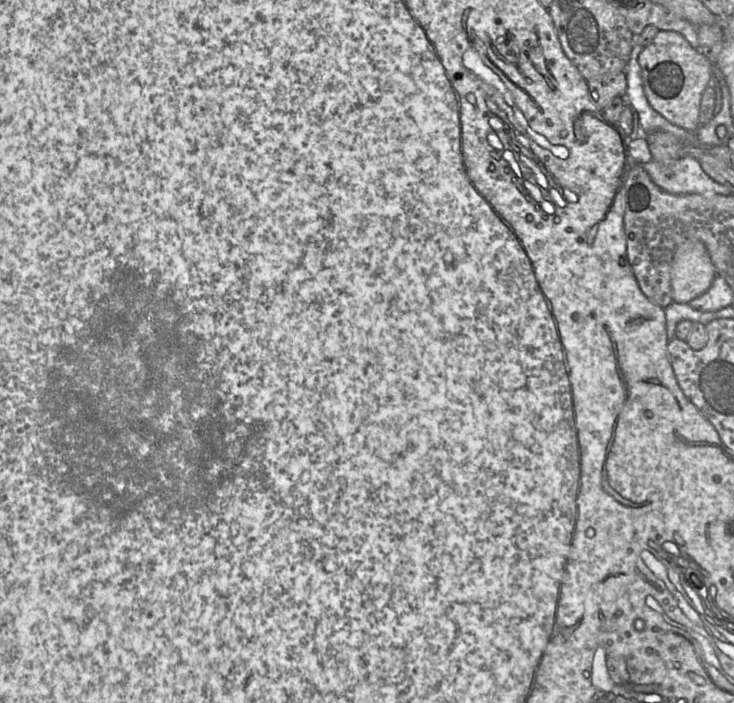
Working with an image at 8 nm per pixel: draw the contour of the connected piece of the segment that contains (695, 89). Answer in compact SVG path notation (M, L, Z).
M662 31L638 56L643 88L651 107L673 125L696 133L700 127L700 106L704 91L713 76L713 65L694 49L679 32Z

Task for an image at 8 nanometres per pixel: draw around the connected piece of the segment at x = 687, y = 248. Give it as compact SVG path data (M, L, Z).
M697 240L684 242L671 264L673 302L689 304L709 289L716 275L705 245Z

